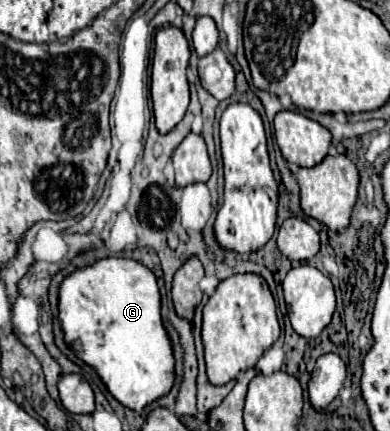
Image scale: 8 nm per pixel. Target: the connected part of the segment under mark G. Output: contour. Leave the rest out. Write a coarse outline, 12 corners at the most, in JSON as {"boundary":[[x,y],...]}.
{"boundary":[[106,257],[58,287],[66,345],[124,407],[174,383],[154,273]]}

